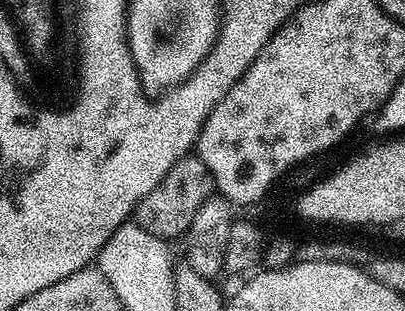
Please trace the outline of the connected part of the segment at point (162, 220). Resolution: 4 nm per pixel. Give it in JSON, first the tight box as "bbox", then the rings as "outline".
{"bbox":[132,155,215,239],"outline":[[[187,155],[176,162],[172,171],[164,175],[159,185],[152,187],[152,191],[144,195],[144,199],[138,204],[132,217],[140,228],[152,235],[163,239],[171,239],[170,237],[178,239],[185,234],[196,211],[199,211],[205,201],[213,198],[215,193],[214,180],[208,167],[204,167],[204,163],[197,155]]]}

